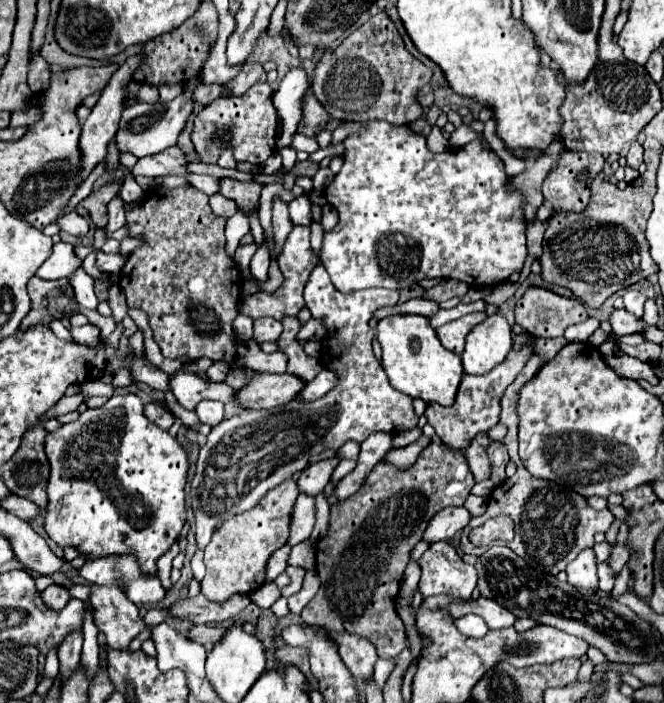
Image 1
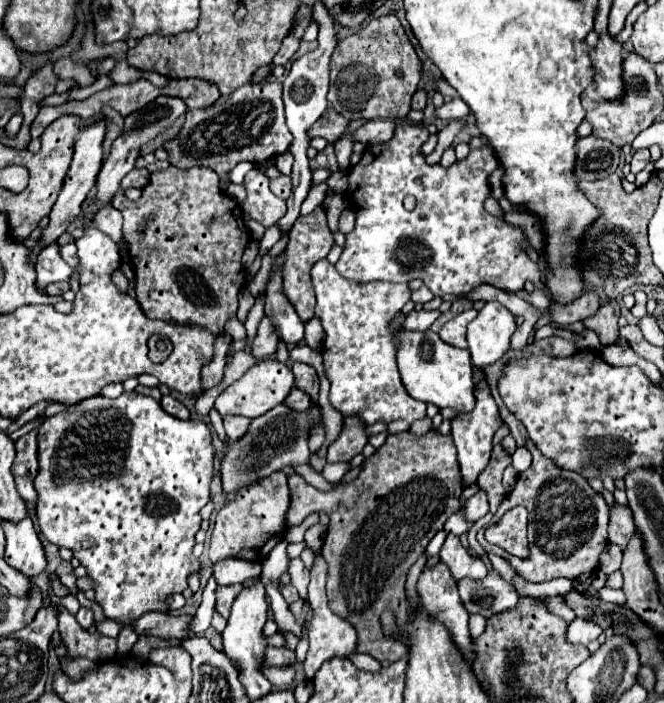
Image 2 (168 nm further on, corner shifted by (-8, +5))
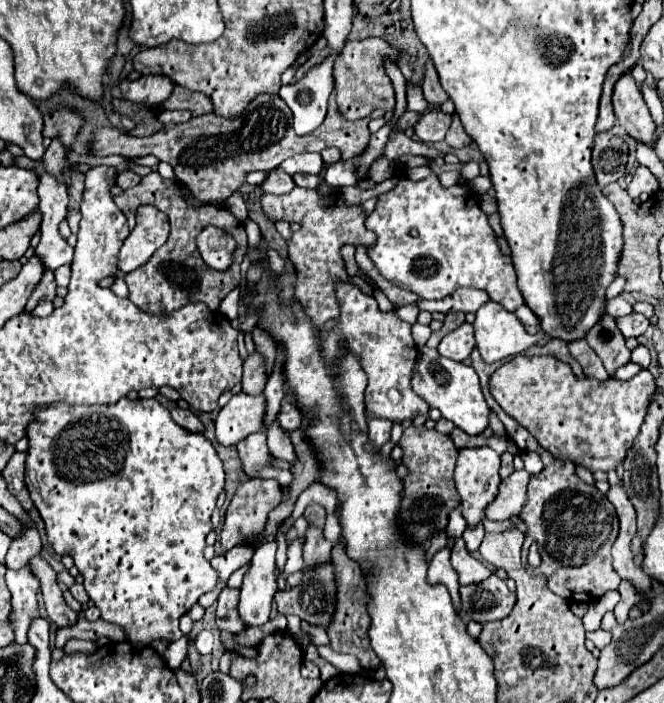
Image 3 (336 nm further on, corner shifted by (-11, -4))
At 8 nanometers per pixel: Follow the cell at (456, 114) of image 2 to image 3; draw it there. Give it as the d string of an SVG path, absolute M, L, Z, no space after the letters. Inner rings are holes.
M431 111L421 115L419 123L415 125L415 135L423 141L441 141L449 125L451 125L451 115L445 115L441 111Z

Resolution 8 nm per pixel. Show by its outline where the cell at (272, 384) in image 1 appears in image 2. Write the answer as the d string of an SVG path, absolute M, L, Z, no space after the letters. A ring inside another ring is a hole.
M266 360L260 364L254 364L242 378L232 382L218 398L216 398L216 410L220 416L246 416L246 418L258 418L272 410L274 406L282 404L288 392L294 386L294 374L286 364L280 364L276 360Z

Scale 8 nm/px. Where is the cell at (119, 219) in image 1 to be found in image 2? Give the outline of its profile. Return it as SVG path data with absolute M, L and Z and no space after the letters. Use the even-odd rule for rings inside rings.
M130 170L130 174L122 180L122 190L124 188L130 188L130 186L134 186L134 188L142 188L146 182L148 182L148 178L150 178L150 172L148 170Z

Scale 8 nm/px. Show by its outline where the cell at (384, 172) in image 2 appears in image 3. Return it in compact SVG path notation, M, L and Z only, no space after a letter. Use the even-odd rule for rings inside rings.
M401 173L399 179L397 179L397 185L395 185L391 191L387 191L387 193L383 193L383 195L377 197L375 211L367 217L367 229L377 235L377 241L375 241L371 247L367 247L367 255L369 255L369 259L373 261L375 269L377 269L387 281L391 281L393 285L399 285L399 287L403 287L403 289L411 289L411 291L415 291L421 299L443 299L443 297L451 295L453 291L457 291L459 287L473 287L473 289L485 289L485 291L489 293L489 297L491 297L493 301L501 303L507 311L515 311L517 307L521 307L521 305L525 303L523 293L519 291L519 285L517 285L517 275L515 275L513 261L511 261L511 257L507 257L507 255L501 253L499 243L497 243L497 235L495 235L493 229L489 227L487 215L481 211L479 203L475 201L475 193L473 193L471 185L467 185L467 183L465 183L465 187L461 187L459 183L453 185L453 187L443 187L437 177L427 177L427 179L423 179L423 181L411 181L411 179L407 179L407 177ZM411 229L417 229L417 237L411 235Z

